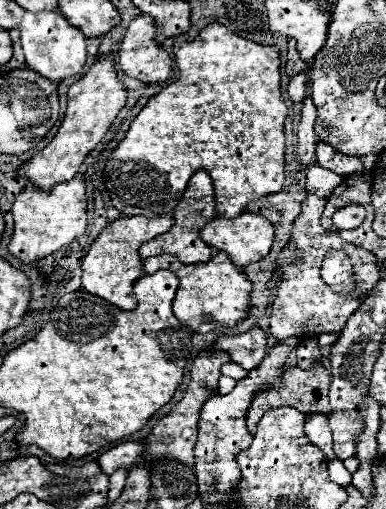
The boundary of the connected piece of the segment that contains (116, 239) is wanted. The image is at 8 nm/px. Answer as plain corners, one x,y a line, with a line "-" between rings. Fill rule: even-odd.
121,217
107,225
101,235
91,245
89,253
83,257
83,289
117,305
119,309
135,309
137,299
133,295
133,283
143,277
143,261
139,257
139,247
167,233
173,227
173,217

